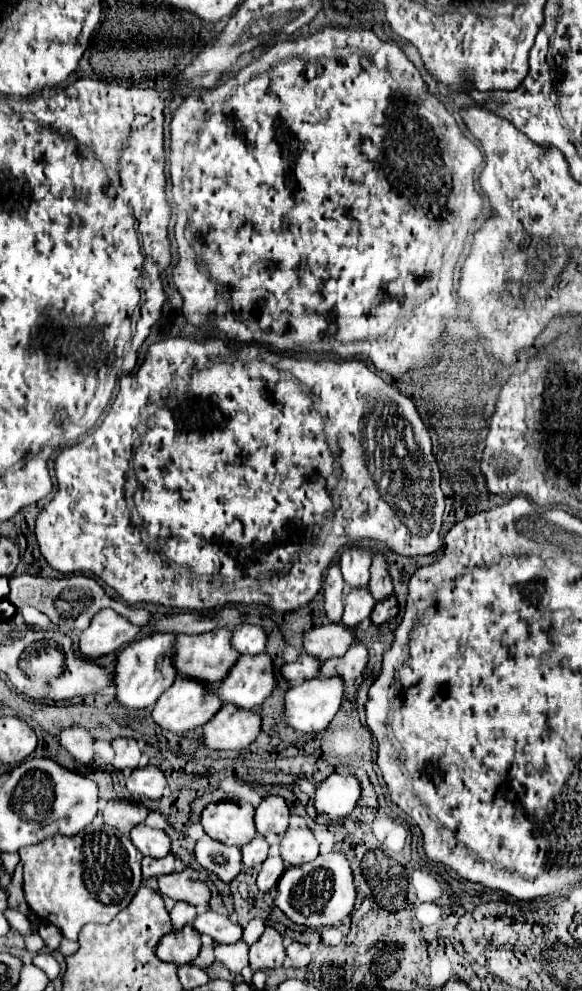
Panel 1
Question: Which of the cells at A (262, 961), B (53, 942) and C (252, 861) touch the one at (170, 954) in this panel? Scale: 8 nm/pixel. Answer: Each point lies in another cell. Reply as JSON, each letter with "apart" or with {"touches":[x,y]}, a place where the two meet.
{"A":"apart","B":"apart","C":"apart"}

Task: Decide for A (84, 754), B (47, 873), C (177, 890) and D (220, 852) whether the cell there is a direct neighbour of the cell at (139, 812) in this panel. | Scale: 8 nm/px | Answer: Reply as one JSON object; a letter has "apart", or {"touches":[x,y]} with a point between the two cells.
{"A":"apart","B":{"touches":[113,827]},"C":"apart","D":"apart"}

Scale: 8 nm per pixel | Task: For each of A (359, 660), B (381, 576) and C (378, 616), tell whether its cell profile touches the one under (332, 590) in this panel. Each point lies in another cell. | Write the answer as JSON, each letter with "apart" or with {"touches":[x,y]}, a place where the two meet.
{"A":"apart","B":"apart","C":"apart"}

